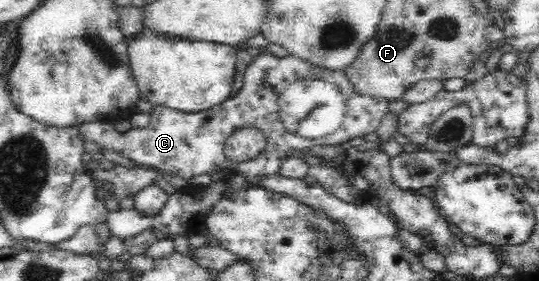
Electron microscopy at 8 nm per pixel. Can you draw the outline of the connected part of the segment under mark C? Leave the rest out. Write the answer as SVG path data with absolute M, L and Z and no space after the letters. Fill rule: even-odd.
M259 54L249 64L243 79L243 87L235 97L221 102L212 109L198 113L180 113L162 106L154 106L150 114L150 123L144 129L130 129L125 133L117 133L113 125L105 121L95 121L80 127L83 141L95 142L100 149L113 149L123 157L134 161L138 165L150 166L171 175L181 176L187 180L207 173L209 175L230 170L241 173L249 186L257 176L277 174L279 166L289 155L289 151L303 151L319 144L342 144L357 137L376 132L381 119L390 110L390 103L385 97L372 97L358 93L344 72L333 72L313 68L309 63L299 60L293 55L279 58L271 54ZM303 79L321 79L333 83L347 103L353 103L353 109L347 109L343 123L335 133L324 138L307 139L300 135L288 133L280 121L278 100L285 87ZM255 128L265 136L266 144L257 157L248 162L231 162L225 156L225 141L236 130Z

